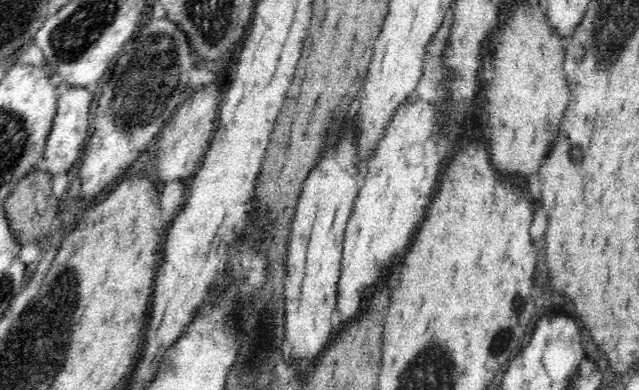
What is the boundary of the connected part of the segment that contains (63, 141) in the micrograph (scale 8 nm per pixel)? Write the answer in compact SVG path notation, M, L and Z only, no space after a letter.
M70 88L58 97L57 111L47 138L45 151L42 158L45 159L45 171L57 177L61 173L73 173L78 164L75 162L81 159L81 150L85 147L87 136L90 134L89 111L91 111L91 101L97 99L97 94L93 94L87 88Z

